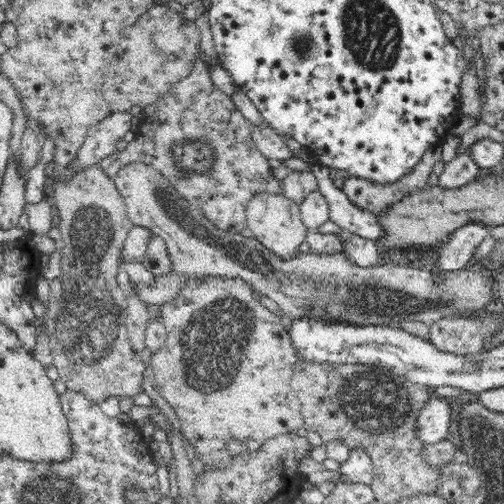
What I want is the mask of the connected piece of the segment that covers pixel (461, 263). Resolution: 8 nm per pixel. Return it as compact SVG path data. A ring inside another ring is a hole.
M466 222L456 228L443 245L437 261L439 270L462 270L467 268L474 249L489 236L490 227L479 222Z

